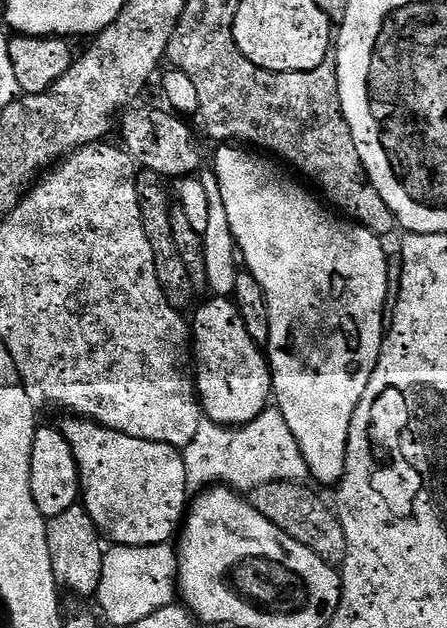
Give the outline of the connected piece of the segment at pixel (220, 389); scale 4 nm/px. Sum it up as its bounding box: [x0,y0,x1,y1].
[191,296,273,426]

